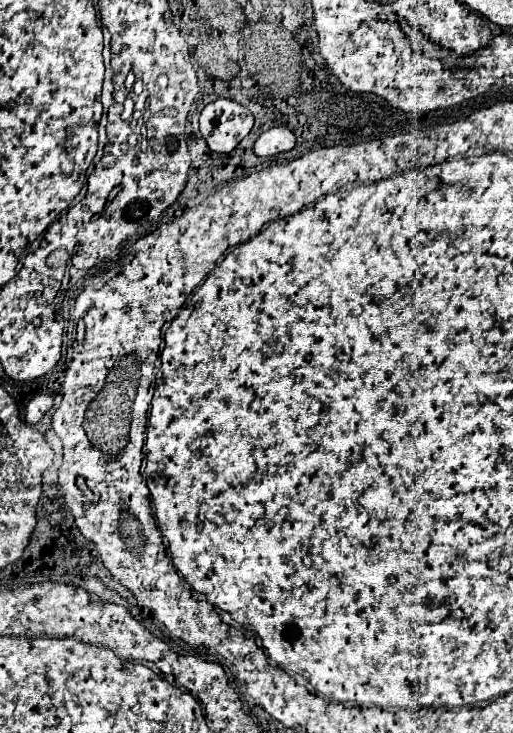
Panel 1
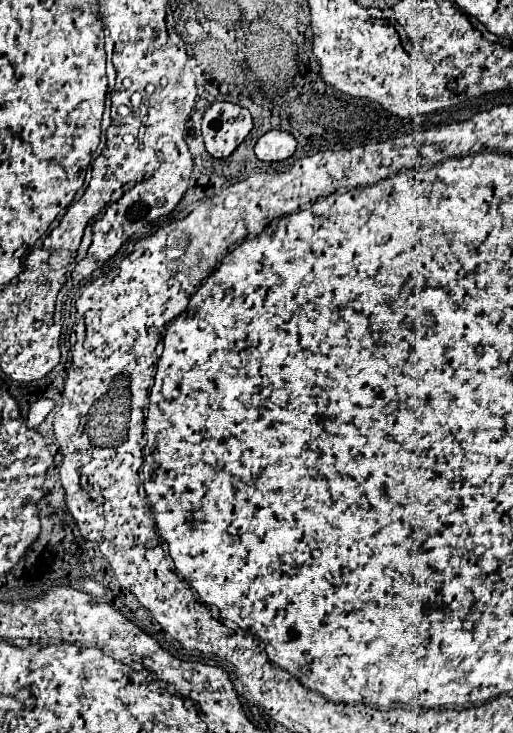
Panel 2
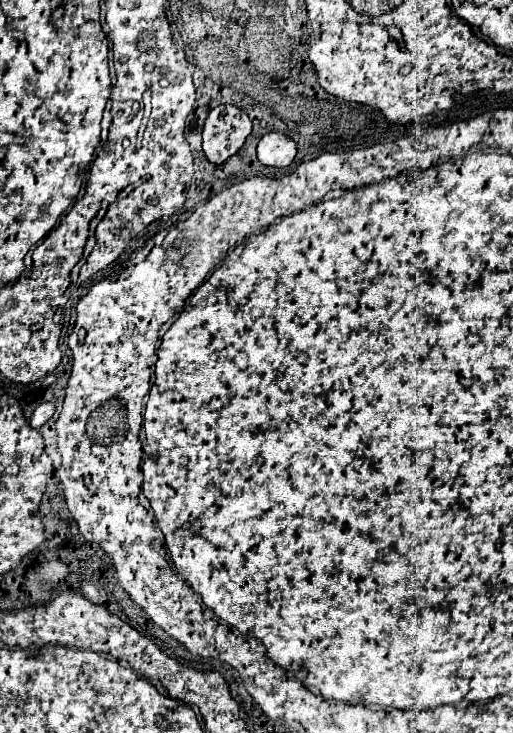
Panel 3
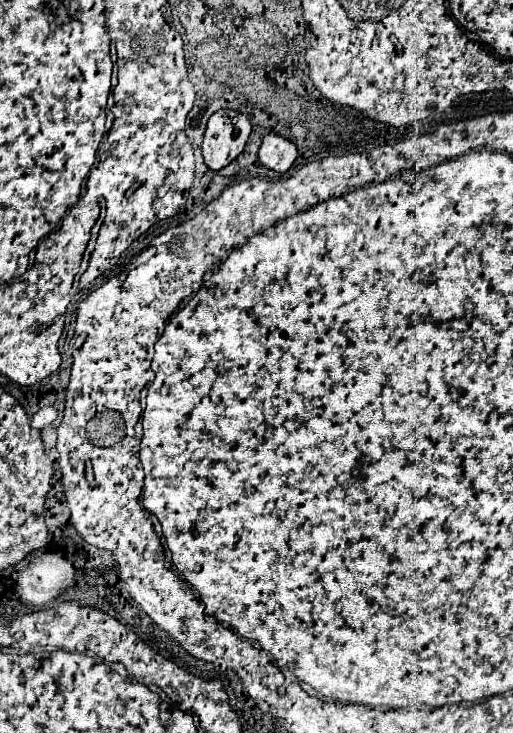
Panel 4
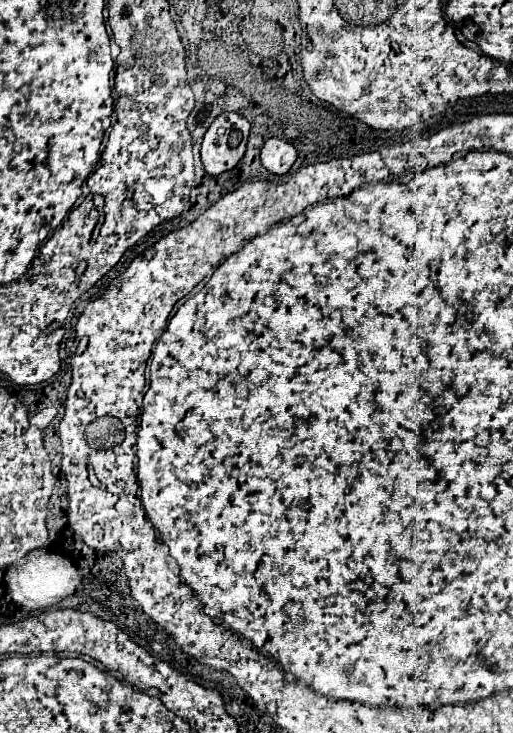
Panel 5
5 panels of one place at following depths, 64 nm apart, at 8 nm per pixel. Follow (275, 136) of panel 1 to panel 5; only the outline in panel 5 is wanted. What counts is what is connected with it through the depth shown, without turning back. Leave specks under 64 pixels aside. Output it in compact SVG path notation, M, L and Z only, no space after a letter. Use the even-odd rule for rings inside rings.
M268 138L262 146L262 166L272 174L286 174L296 162L296 148L282 138Z

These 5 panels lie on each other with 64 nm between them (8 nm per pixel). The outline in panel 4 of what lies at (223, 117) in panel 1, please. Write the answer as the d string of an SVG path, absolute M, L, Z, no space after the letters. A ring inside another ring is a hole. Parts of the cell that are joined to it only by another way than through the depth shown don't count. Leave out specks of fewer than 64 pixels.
M218 110L212 114L202 142L202 156L206 166L212 172L218 172L236 160L244 150L250 130L252 126L248 118L236 110Z

